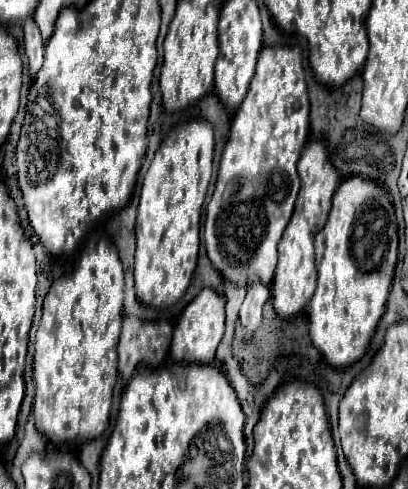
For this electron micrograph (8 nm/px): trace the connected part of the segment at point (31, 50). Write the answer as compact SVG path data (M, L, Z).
M32 18L24 26L24 54L28 58L30 78L34 80L36 74L38 74L38 70L40 70L40 66L42 66L44 44L42 44L42 36L38 34L38 26L34 26L34 20Z

